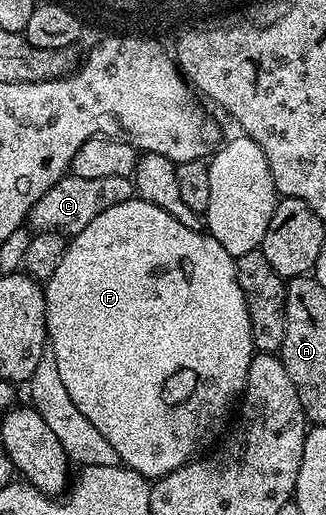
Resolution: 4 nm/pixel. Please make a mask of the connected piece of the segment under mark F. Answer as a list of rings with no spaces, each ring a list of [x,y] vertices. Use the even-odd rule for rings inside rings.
[[[135,197],[120,205],[112,205],[112,209],[104,209],[100,217],[84,225],[84,229],[67,242],[64,257],[60,257],[60,266],[50,279],[45,280],[44,290],[48,350],[56,357],[60,381],[64,381],[64,389],[68,397],[72,397],[76,409],[80,409],[80,413],[84,413],[84,417],[88,417],[88,421],[104,433],[104,441],[112,444],[112,449],[116,449],[119,460],[125,466],[148,480],[157,481],[195,458],[199,454],[198,447],[209,448],[223,434],[242,390],[246,388],[248,369],[256,352],[244,293],[236,277],[236,259],[228,253],[228,249],[224,249],[224,245],[220,245],[220,241],[213,239],[205,230],[193,231],[188,229],[188,225],[180,225],[180,221],[164,213],[164,209],[156,209],[156,205]]]

